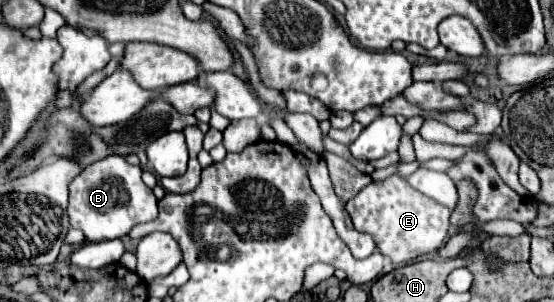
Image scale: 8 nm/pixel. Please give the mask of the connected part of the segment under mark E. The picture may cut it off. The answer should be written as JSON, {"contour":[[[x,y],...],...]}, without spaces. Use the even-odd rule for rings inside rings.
{"contour":[[[392,175],[386,181],[372,181],[346,203],[346,209],[356,231],[372,235],[378,251],[396,265],[406,265],[420,255],[438,251],[450,229],[450,209],[412,189],[400,175]]]}

